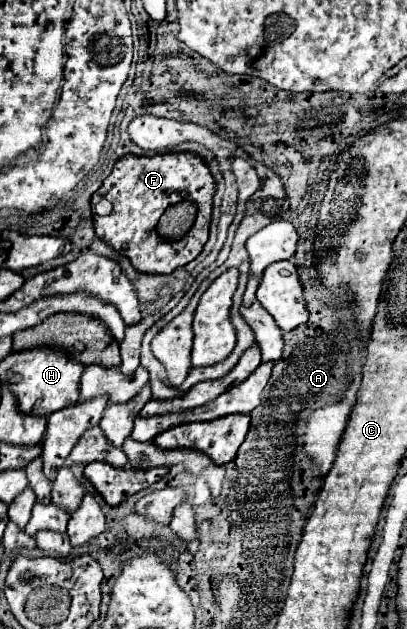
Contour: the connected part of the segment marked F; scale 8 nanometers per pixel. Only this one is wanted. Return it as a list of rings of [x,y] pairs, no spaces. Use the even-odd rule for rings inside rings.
[[[168,153],[156,157],[126,155],[114,165],[110,177],[92,195],[92,205],[96,205],[100,199],[112,201],[110,215],[106,217],[94,215],[94,231],[116,253],[126,255],[132,267],[138,269],[138,273],[172,273],[174,269],[190,263],[202,251],[208,239],[212,195],[214,195],[214,179],[206,163],[198,155],[190,155],[190,153],[180,153],[180,155]],[[190,201],[198,205],[198,215],[196,215],[196,205]],[[156,223],[158,223],[158,233],[154,231]]]

